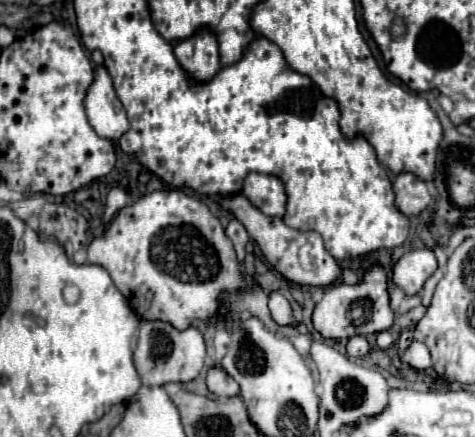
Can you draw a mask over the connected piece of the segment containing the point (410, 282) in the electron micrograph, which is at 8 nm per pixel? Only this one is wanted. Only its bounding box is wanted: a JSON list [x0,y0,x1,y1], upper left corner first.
[392,249,436,297]

